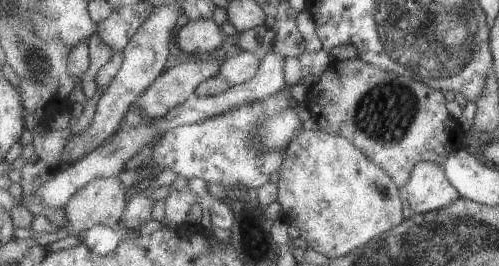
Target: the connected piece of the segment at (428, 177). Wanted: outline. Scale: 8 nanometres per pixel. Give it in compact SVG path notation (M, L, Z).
M432 161L417 164L406 189L408 202L416 213L441 209L461 197L459 190L450 182L445 166Z

